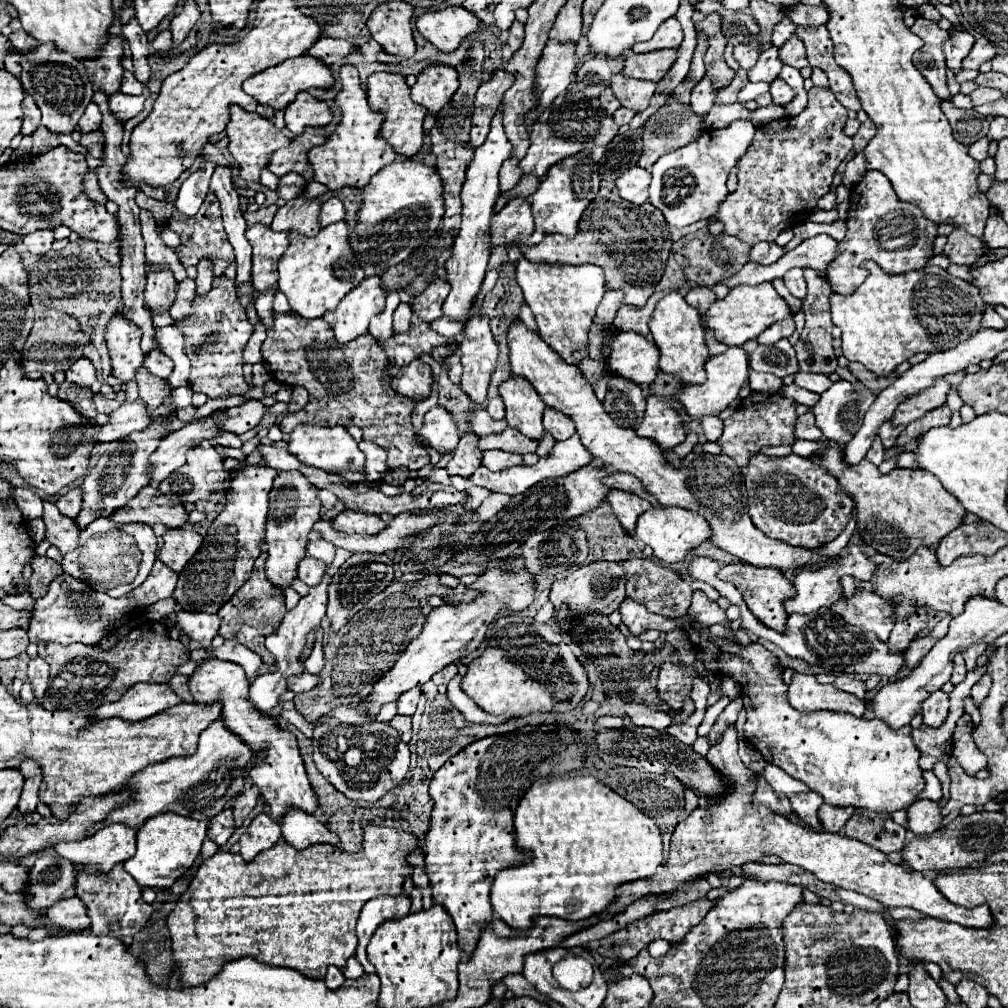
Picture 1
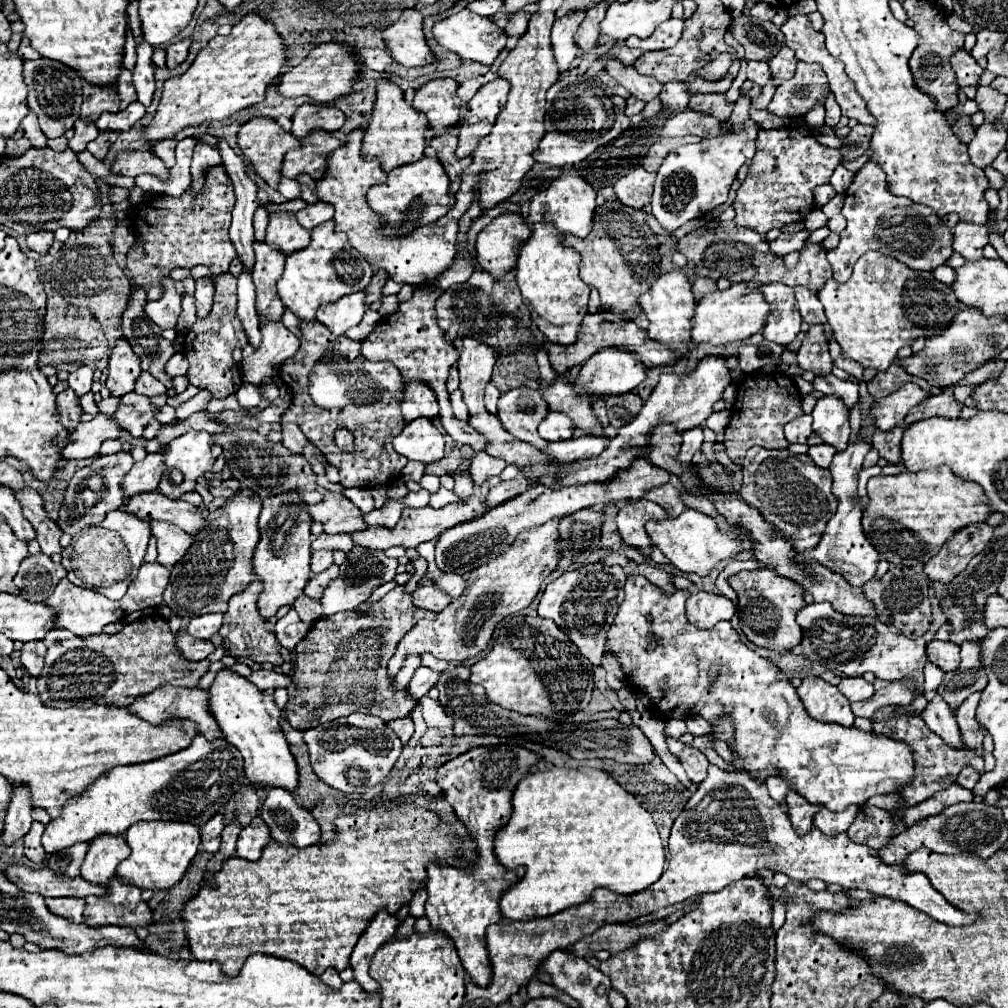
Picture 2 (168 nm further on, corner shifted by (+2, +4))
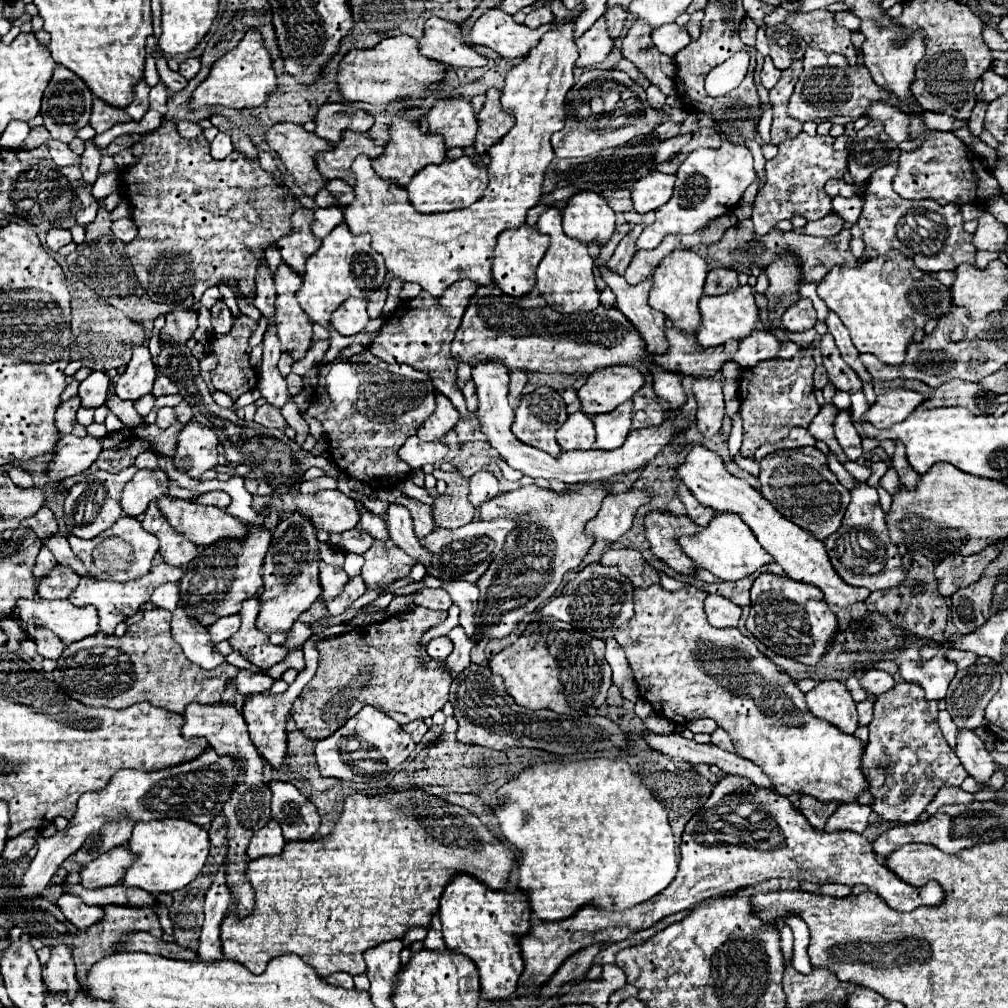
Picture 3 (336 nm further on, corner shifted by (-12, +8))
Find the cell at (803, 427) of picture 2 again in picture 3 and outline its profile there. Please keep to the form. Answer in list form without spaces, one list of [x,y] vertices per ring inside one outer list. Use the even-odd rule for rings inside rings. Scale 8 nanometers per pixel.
[[[796,426],[790,430],[788,438],[778,442],[778,444],[768,444],[768,446],[762,446],[758,452],[756,452],[756,460],[760,460],[762,456],[770,454],[772,450],[782,450],[782,448],[804,448],[804,446],[814,446],[816,444],[816,438],[810,434],[808,428],[802,428],[802,426]]]

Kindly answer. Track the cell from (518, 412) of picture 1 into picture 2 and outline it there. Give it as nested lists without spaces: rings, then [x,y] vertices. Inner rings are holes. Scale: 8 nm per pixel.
[[[516,388],[500,396],[498,400],[498,418],[502,426],[518,440],[536,446],[538,450],[546,450],[548,442],[540,438],[538,424],[548,414],[548,406],[542,400],[538,390],[532,388]]]

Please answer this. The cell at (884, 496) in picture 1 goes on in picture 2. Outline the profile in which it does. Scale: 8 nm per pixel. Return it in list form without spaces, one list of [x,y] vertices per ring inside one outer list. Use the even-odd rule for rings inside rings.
[[[948,468],[874,476],[868,480],[868,506],[862,526],[872,546],[890,564],[924,566],[960,528],[984,522],[992,514],[980,484],[960,480]]]

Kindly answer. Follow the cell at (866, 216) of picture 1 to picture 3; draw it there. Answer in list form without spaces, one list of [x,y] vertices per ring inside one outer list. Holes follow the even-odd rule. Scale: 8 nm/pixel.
[[[898,162],[886,164],[872,172],[864,186],[864,208],[858,218],[864,240],[864,258],[858,264],[864,264],[878,254],[886,254],[896,248],[904,256],[910,256],[914,264],[924,272],[954,270],[960,264],[974,264],[976,248],[972,244],[972,234],[964,232],[960,208],[956,204],[940,206],[934,200],[904,200],[892,188],[892,178],[898,172]]]

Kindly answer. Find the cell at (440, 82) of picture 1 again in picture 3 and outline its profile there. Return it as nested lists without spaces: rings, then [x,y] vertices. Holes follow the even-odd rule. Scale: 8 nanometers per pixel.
[[[438,98],[428,112],[430,132],[444,136],[446,148],[468,148],[478,130],[476,114],[464,98]]]

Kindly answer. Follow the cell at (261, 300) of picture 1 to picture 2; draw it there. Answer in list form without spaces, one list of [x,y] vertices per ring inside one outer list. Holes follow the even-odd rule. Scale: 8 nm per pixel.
[[[262,322],[262,336],[264,336],[262,338],[262,348],[240,362],[242,378],[244,378],[244,382],[250,382],[250,384],[258,384],[262,378],[278,374],[278,366],[284,360],[292,358],[298,352],[298,346],[300,346],[298,338],[282,322],[270,322],[270,324],[268,322]]]

